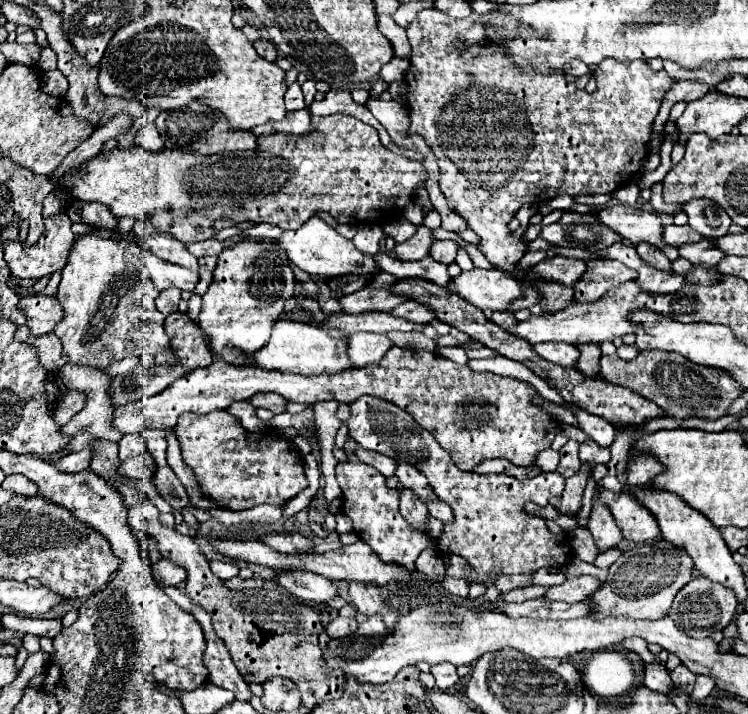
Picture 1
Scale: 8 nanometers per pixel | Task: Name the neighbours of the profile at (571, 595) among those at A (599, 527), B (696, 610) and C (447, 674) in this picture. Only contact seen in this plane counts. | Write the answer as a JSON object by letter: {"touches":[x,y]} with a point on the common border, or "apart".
{"A":"apart","B":"apart","C":"apart"}

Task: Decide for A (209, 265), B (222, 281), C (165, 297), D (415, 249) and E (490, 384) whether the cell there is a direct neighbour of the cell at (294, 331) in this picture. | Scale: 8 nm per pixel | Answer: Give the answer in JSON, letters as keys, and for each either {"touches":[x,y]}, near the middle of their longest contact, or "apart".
{"A":"apart","B":{"touches":[267,341]},"C":"apart","D":"apart","E":{"touches":[300,372]}}

